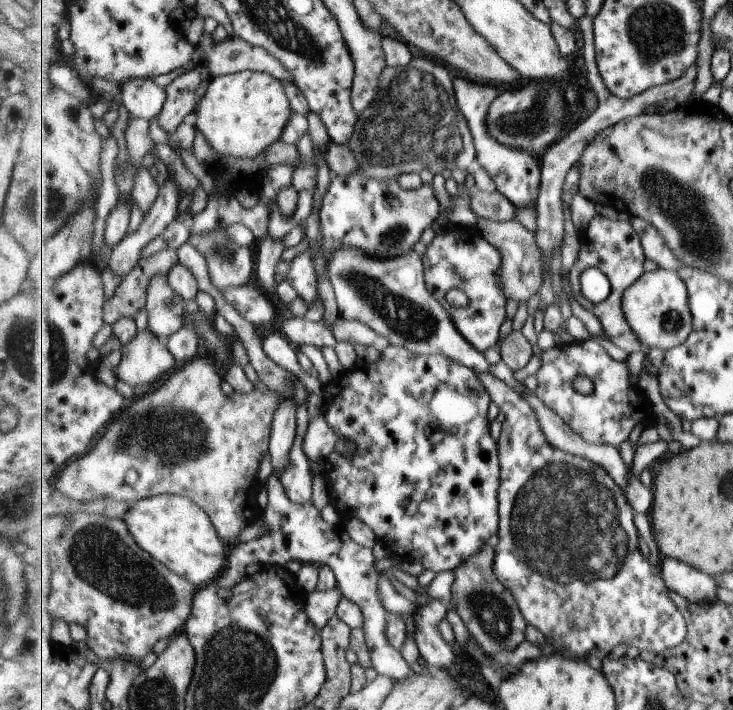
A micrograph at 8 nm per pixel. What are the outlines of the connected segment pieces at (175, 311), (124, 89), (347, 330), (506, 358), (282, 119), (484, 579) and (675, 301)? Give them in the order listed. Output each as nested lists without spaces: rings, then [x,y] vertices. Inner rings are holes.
[[[159,272],[151,278],[147,288],[146,312],[148,330],[168,344],[169,338],[185,324],[185,298],[171,288],[167,273]]]
[[[133,79],[120,85],[122,104],[130,116],[153,120],[161,114],[167,100],[167,89],[153,79]]]
[[[338,316],[331,326],[338,342],[359,342],[364,346],[373,346],[380,352],[386,351],[387,346],[391,344],[368,324],[357,319],[346,319]]]
[[[513,331],[499,340],[501,359],[511,369],[525,368],[533,358],[533,346],[521,331]]]
[[[244,70],[225,76],[214,77],[209,81],[208,89],[194,110],[194,125],[206,142],[220,155],[222,161],[226,158],[253,159],[265,152],[274,142],[277,142],[293,116],[291,102],[285,94],[285,86],[271,74],[263,71]]]
[[[490,542],[466,563],[455,571],[453,582],[454,605],[470,630],[470,634],[484,648],[489,656],[499,654],[501,650],[515,650],[519,644],[527,640],[527,620],[518,605],[518,600],[509,592],[495,574],[493,558],[494,543]]]
[[[658,268],[648,271],[623,294],[623,312],[642,344],[669,351],[686,342],[692,331],[690,293],[677,270]]]

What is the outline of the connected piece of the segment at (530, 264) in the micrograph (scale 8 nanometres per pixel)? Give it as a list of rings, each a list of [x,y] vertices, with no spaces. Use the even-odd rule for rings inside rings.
[[[476,217],[474,225],[485,240],[491,245],[497,246],[497,250],[503,256],[503,266],[501,266],[501,274],[503,274],[503,294],[507,298],[512,298],[517,303],[523,300],[529,300],[531,296],[535,296],[540,292],[541,282],[543,278],[543,262],[541,262],[541,250],[538,245],[535,234],[531,230],[527,230],[519,220],[510,220],[509,222],[501,222],[495,220],[487,220],[487,218]]]

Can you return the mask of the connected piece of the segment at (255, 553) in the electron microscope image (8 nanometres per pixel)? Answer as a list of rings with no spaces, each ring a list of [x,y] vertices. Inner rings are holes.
[[[272,472],[264,482],[269,493],[268,505],[264,510],[263,522],[267,528],[267,534],[256,540],[236,543],[231,548],[229,564],[227,570],[217,576],[216,583],[223,588],[234,589],[235,584],[243,580],[247,574],[248,566],[258,564],[262,567],[287,566],[290,562],[299,561],[320,566],[329,564],[329,568],[336,574],[338,588],[345,598],[359,604],[363,614],[365,614],[366,641],[371,651],[371,660],[374,670],[379,675],[389,676],[399,683],[409,676],[415,676],[411,670],[409,662],[401,656],[397,648],[389,642],[387,636],[388,612],[383,608],[379,600],[379,571],[375,569],[375,556],[371,548],[365,548],[357,544],[349,536],[346,523],[330,524],[321,518],[321,510],[317,510],[312,502],[309,504],[295,504],[287,496],[282,481],[281,474]]]

